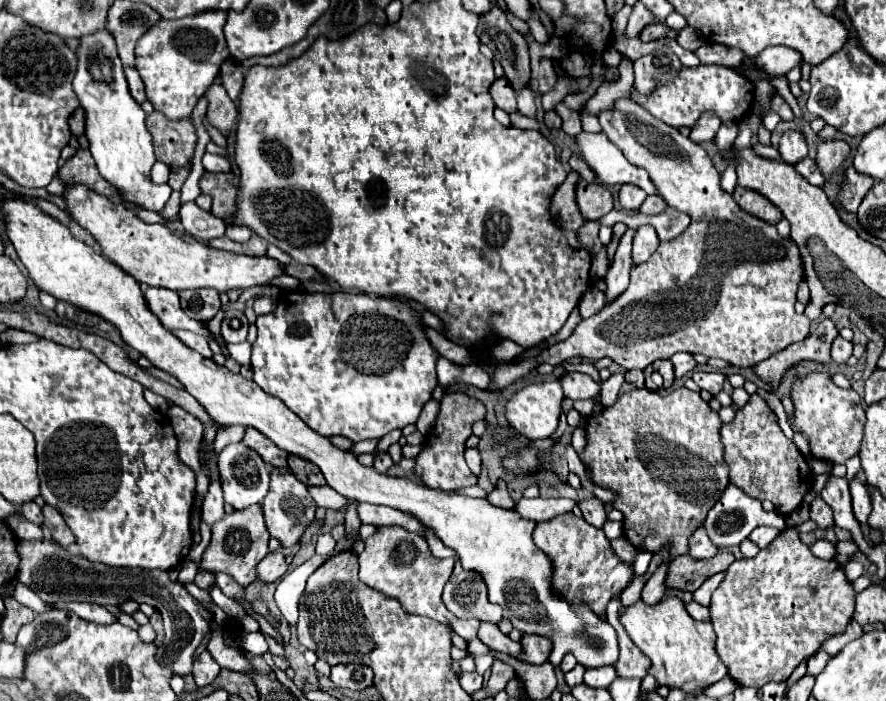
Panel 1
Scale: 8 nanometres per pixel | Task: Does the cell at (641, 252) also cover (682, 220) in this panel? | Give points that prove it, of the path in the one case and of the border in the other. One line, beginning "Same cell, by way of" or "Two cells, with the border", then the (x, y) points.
Two cells, with the border (641, 223), (643, 225), (652, 225), (656, 229), (656, 234), (658, 235), (658, 238), (661, 241)

